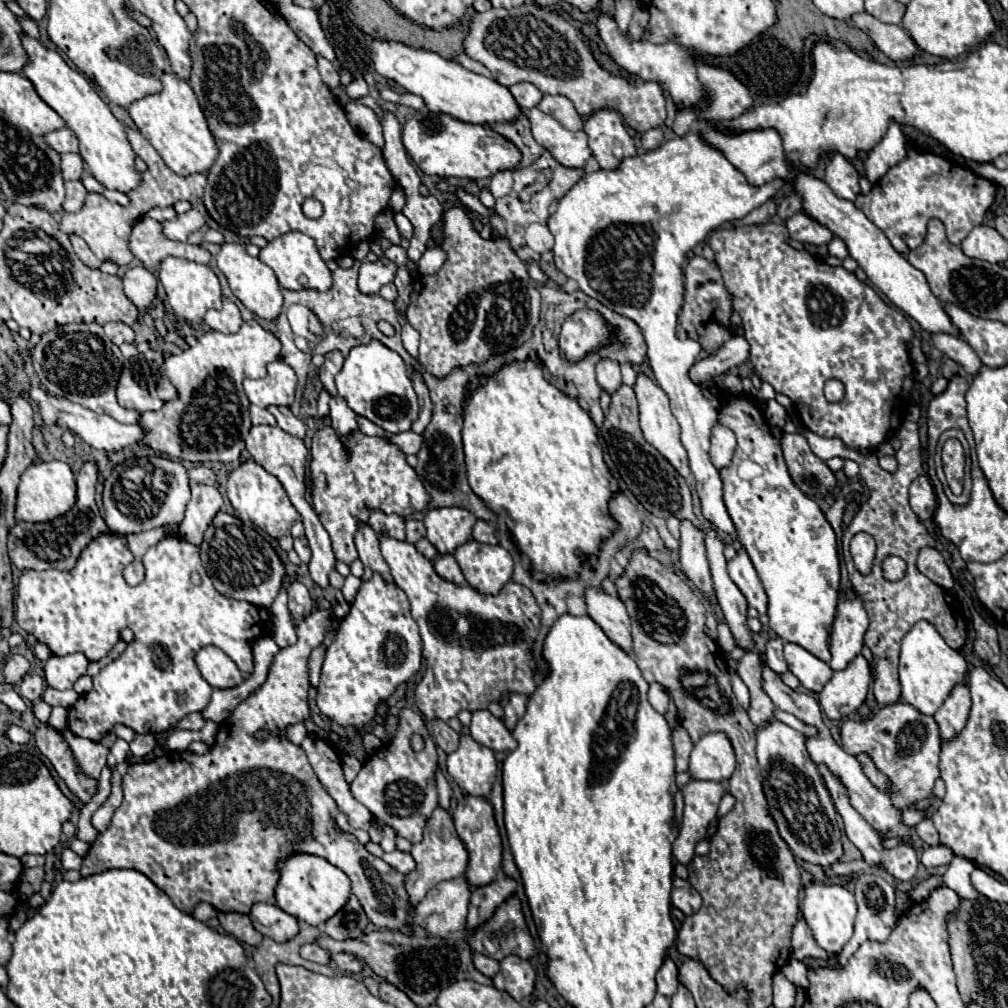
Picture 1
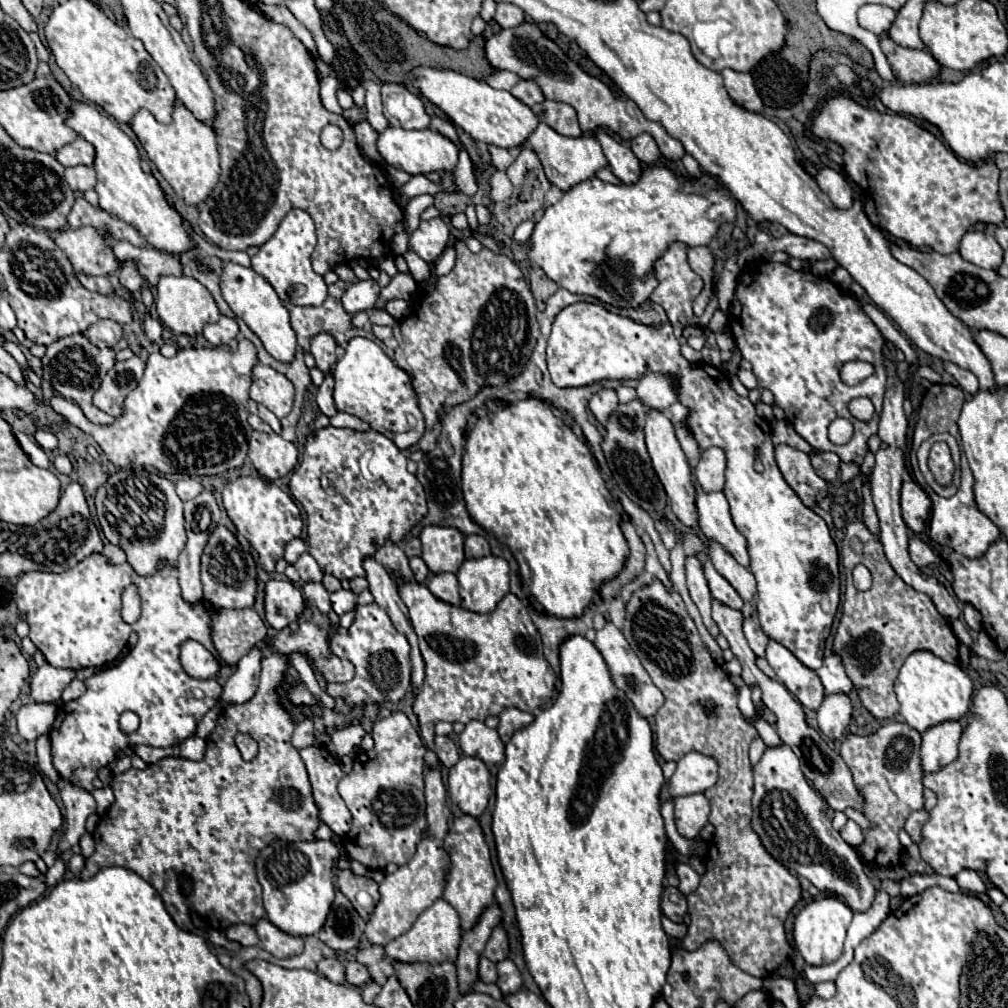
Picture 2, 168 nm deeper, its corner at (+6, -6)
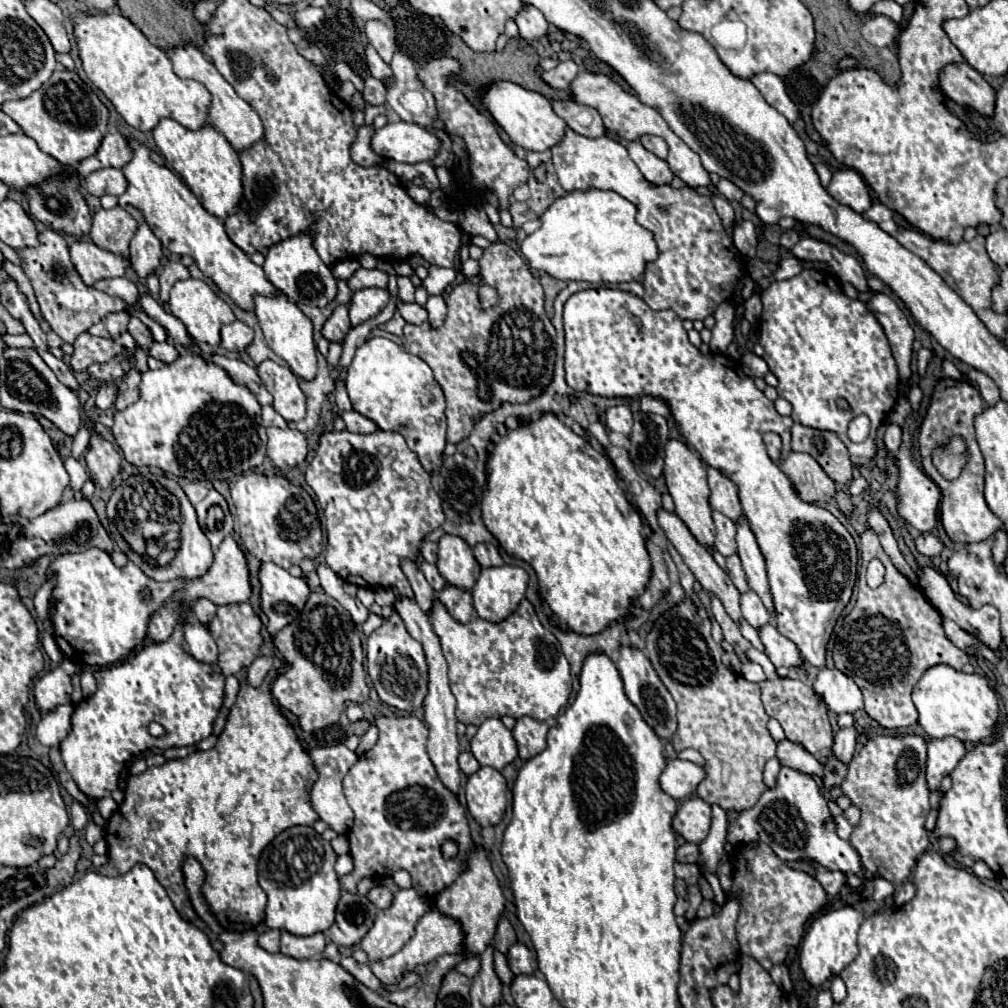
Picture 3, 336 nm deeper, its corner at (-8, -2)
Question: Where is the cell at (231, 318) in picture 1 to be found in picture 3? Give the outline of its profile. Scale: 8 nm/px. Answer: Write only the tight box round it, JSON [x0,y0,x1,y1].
[221,321,253,353]

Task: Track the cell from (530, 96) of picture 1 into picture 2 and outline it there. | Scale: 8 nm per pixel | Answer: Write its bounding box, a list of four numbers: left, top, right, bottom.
[511,81,545,107]

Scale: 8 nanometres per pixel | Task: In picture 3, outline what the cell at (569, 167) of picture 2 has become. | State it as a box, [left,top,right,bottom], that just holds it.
[551,129,745,321]

